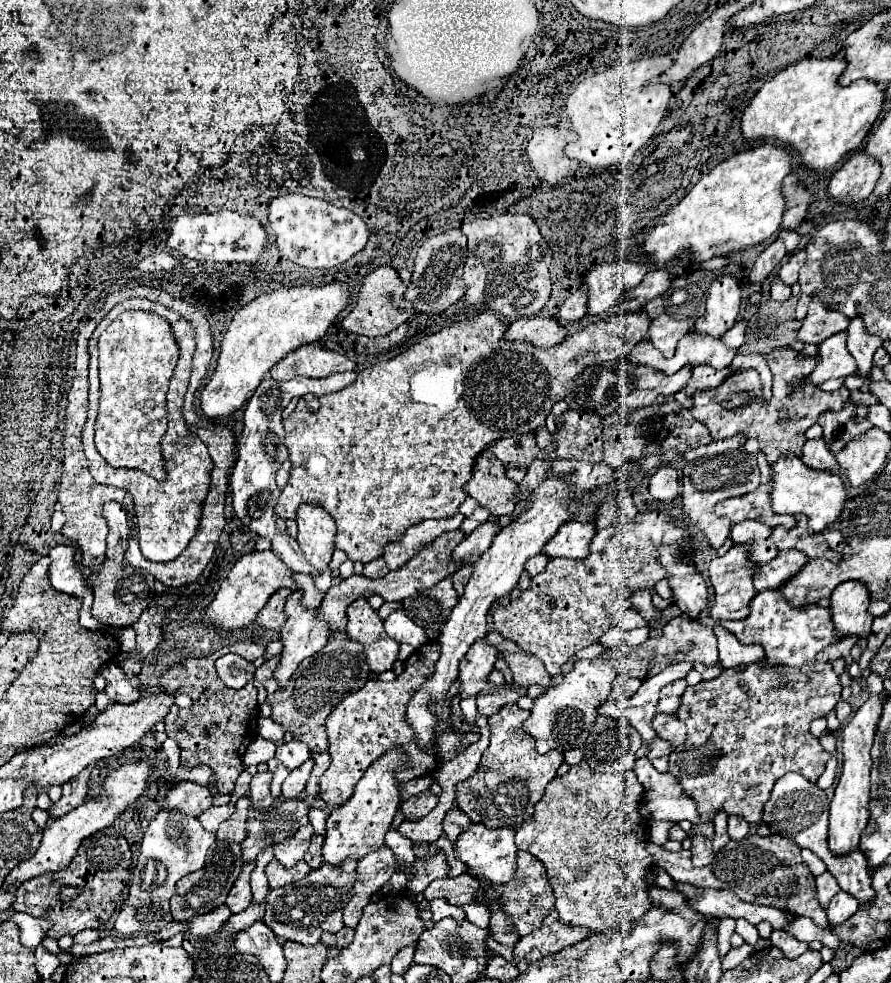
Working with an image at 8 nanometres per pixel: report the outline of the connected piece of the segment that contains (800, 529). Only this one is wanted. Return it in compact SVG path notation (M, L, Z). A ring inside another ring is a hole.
M801 518L801 520L797 522L797 526L791 528L791 530L775 528L775 530L773 530L773 540L775 540L777 548L795 548L795 542L799 542L799 534L807 536L805 518Z

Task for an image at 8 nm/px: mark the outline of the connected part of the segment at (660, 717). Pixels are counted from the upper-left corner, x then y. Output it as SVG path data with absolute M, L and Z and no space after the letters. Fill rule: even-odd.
M657 714L653 720L653 730L659 738L671 742L671 748L677 748L685 740L685 724L677 720L675 714Z

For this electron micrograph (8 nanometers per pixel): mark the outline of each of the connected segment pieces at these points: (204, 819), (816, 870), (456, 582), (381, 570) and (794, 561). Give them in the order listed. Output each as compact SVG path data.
M229 802L229 804L223 804L223 806L209 806L203 814L199 814L199 822L203 824L203 828L207 832L217 832L219 824L223 820L227 820L231 814L235 812L235 806Z
M803 848L803 850L801 850L801 856L803 856L803 860L805 860L805 864L809 866L809 870L811 870L813 876L819 876L819 874L823 874L823 872L827 870L825 864L823 864L823 860L821 860L819 856L815 856L809 848Z
M465 564L465 566L461 566L461 568L459 568L459 570L457 570L457 572L451 576L453 586L455 586L455 590L457 590L457 594L459 594L459 596L463 596L465 584L469 582L471 574L473 574L473 566L471 566L471 564Z
M377 558L375 562L365 564L363 576L367 576L367 578L381 578L381 576L385 576L387 572L389 572L389 568L387 568L385 560L383 560L383 558Z
M779 550L777 558L755 568L755 578L753 578L755 590L763 592L781 586L781 582L791 578L791 574L799 572L799 568L807 564L807 560L809 558L799 550Z

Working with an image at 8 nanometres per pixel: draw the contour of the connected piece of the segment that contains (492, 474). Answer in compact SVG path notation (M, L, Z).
M489 450L481 452L481 464L473 466L473 476L465 484L465 492L493 516L513 512L515 488L517 484L505 476L505 466Z

